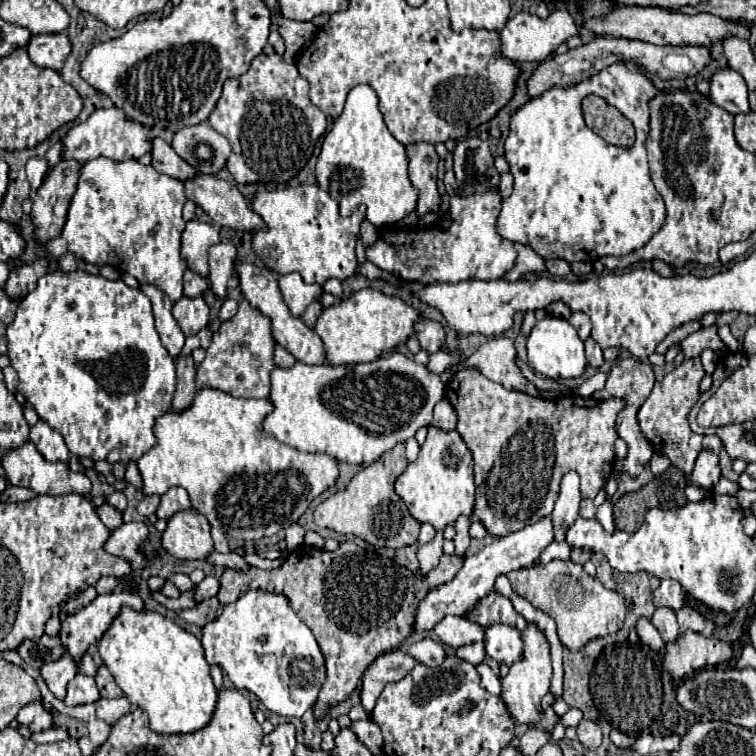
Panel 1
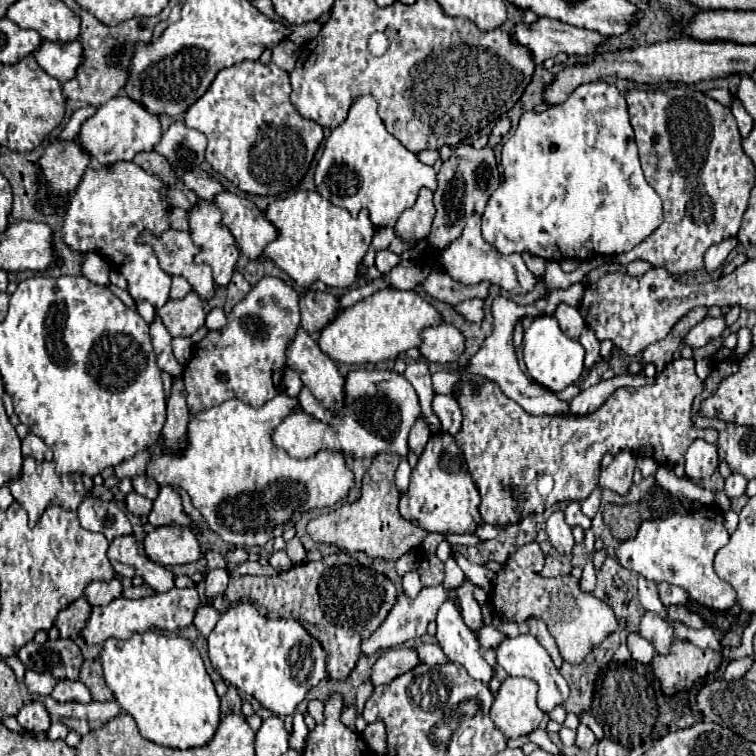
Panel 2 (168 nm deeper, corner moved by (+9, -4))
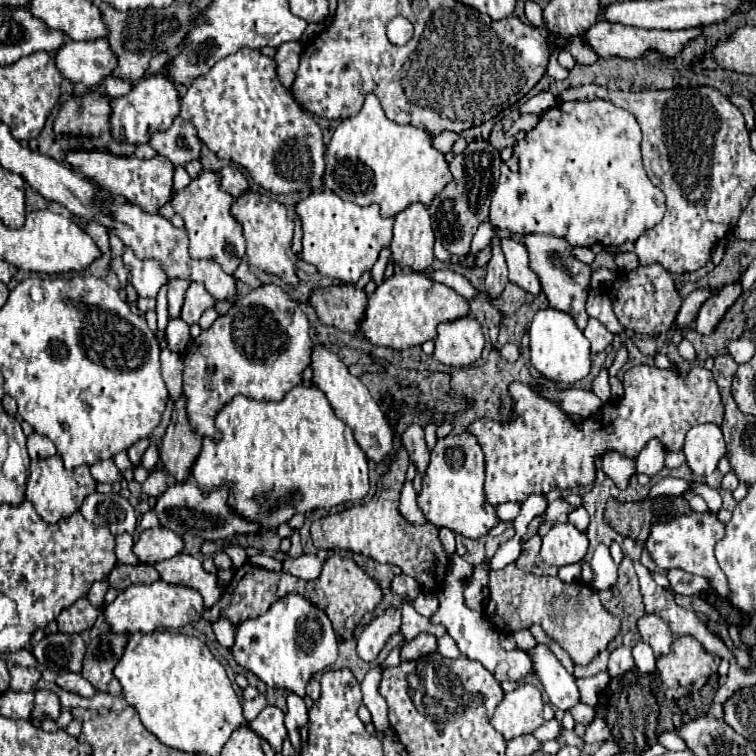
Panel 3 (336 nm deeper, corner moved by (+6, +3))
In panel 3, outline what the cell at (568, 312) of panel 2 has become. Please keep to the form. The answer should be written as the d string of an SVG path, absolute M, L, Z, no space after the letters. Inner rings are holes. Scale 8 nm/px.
M527 235L525 237L525 247L529 251L529 265L541 279L541 287L549 299L549 305L553 309L565 311L567 315L573 317L575 325L579 329L585 329L589 315L585 313L585 301L587 301L587 291L589 291L589 279L593 269L575 257L571 257L571 245L565 239L551 237L551 235Z

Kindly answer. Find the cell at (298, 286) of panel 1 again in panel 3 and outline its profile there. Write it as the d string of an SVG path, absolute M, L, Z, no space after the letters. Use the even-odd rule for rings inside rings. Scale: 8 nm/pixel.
M261 285L241 297L241 301L237 299L225 315L221 315L209 329L201 331L201 335L191 341L183 357L183 395L187 397L187 417L195 433L201 437L209 435L219 439L219 431L213 425L215 415L235 395L245 395L257 401L281 401L289 389L301 383L301 371L311 363L311 345L307 315L279 285Z

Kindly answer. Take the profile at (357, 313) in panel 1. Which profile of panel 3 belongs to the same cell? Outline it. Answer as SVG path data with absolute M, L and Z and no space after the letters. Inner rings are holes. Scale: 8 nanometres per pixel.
M407 271L385 279L367 299L365 315L359 321L359 331L367 341L377 347L389 349L409 349L437 337L435 327L441 321L455 321L469 315L469 303L465 297L457 295L443 283L427 279L423 273Z

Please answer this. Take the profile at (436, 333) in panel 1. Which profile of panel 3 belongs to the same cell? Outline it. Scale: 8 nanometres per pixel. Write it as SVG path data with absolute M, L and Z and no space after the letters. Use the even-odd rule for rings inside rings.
M467 315L455 321L439 323L433 357L451 367L465 367L481 357L483 345L485 339L481 325Z

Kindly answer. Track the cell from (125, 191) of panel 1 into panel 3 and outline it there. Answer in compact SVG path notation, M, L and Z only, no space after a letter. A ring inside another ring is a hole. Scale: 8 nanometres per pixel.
M125 249L125 265L129 267L129 281L139 297L157 297L159 289L167 283L167 273L155 259L139 259L131 249Z

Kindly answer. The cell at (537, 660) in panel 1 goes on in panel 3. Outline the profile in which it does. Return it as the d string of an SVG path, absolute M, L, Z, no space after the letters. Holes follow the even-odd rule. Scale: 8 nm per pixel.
M521 683L517 689L505 693L491 719L493 727L503 733L505 741L533 733L543 721L541 691L531 683Z

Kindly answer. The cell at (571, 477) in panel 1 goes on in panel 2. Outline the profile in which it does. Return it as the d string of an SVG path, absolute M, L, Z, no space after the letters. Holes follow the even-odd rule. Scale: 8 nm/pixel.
M562 510L554 512L548 522L546 522L546 532L550 544L560 552L560 554L570 554L574 548L574 538L572 538L572 528L564 522Z

